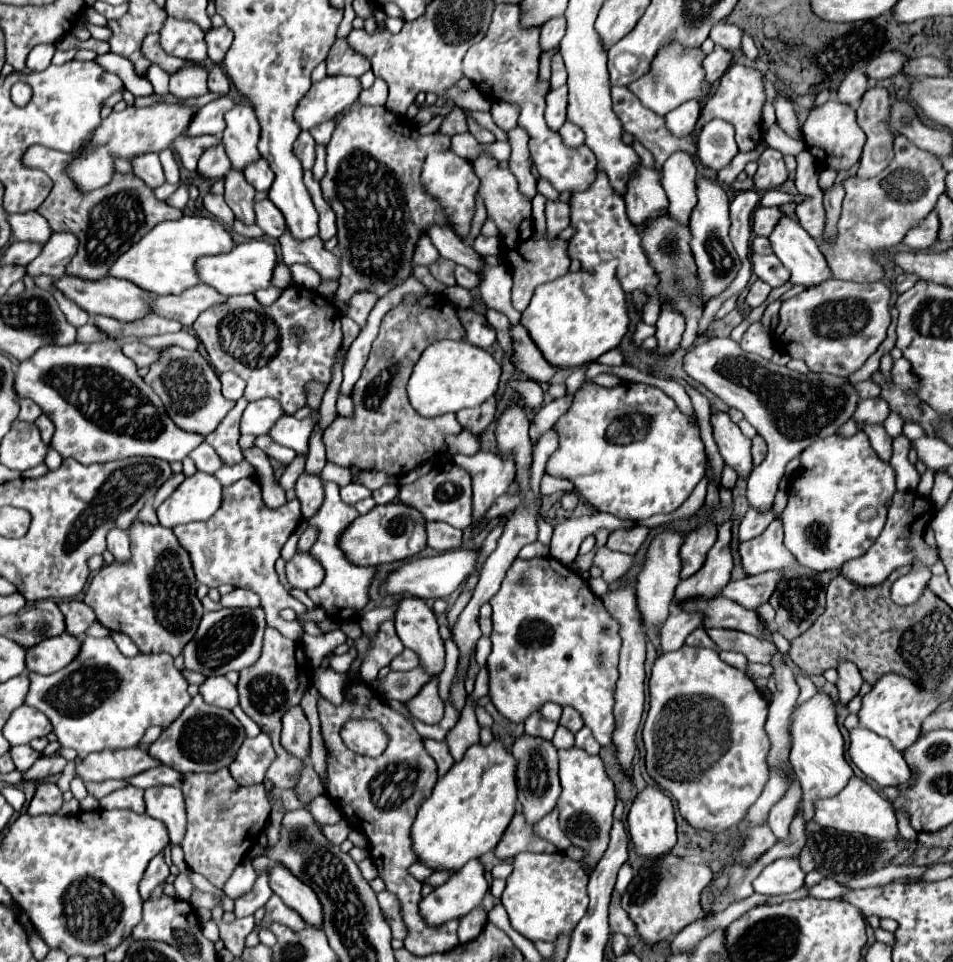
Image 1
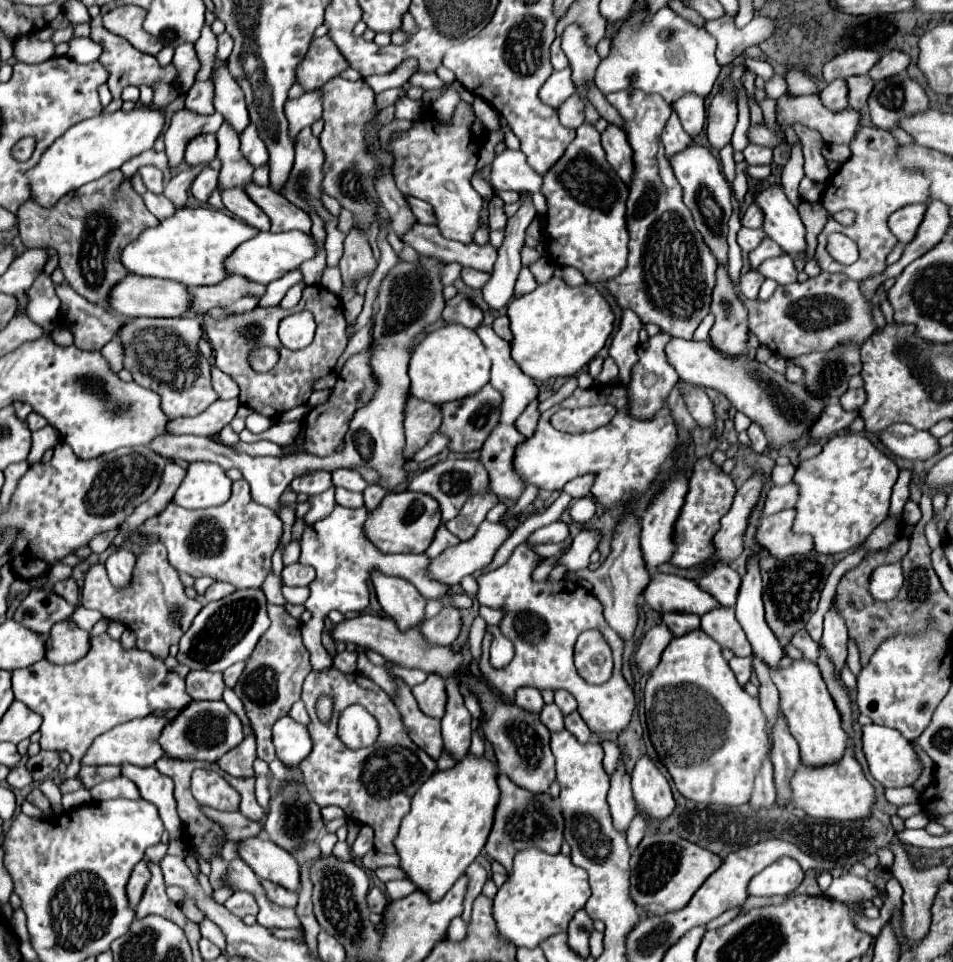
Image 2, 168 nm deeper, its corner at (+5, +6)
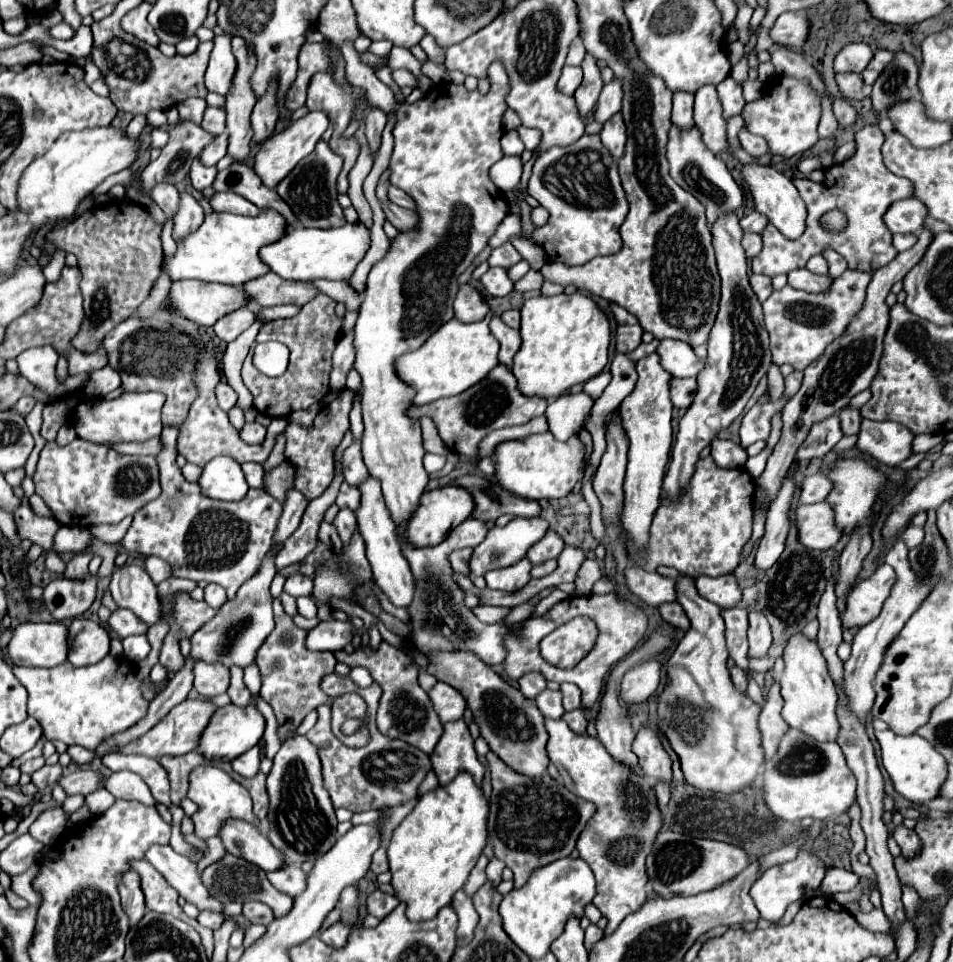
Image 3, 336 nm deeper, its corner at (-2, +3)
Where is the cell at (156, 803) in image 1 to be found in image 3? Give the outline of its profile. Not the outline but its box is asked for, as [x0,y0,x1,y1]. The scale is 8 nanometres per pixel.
[105,753,171,805]

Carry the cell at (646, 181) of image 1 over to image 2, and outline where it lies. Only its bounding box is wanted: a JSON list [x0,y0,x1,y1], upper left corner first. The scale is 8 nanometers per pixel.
[602,124,634,186]

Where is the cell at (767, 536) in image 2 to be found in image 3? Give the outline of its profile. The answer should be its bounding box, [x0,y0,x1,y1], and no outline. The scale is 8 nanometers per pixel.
[797,501,843,549]

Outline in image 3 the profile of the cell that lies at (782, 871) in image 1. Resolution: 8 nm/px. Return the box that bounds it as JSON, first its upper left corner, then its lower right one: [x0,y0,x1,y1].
[749,851,827,923]

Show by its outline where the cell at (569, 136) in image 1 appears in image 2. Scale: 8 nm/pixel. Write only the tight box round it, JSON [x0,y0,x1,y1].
[558,96,582,130]

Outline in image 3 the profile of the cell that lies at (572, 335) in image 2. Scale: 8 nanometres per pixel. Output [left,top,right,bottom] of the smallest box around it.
[511,293,611,399]

